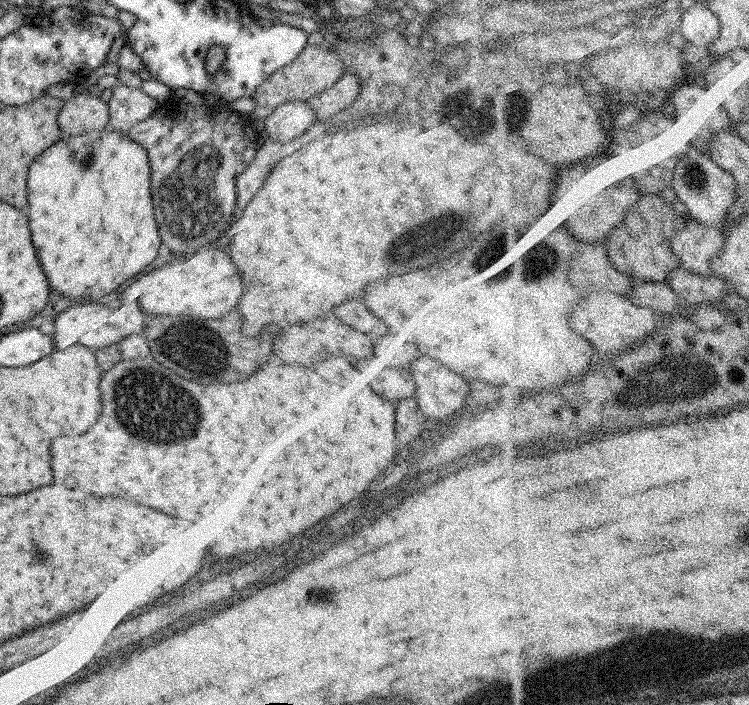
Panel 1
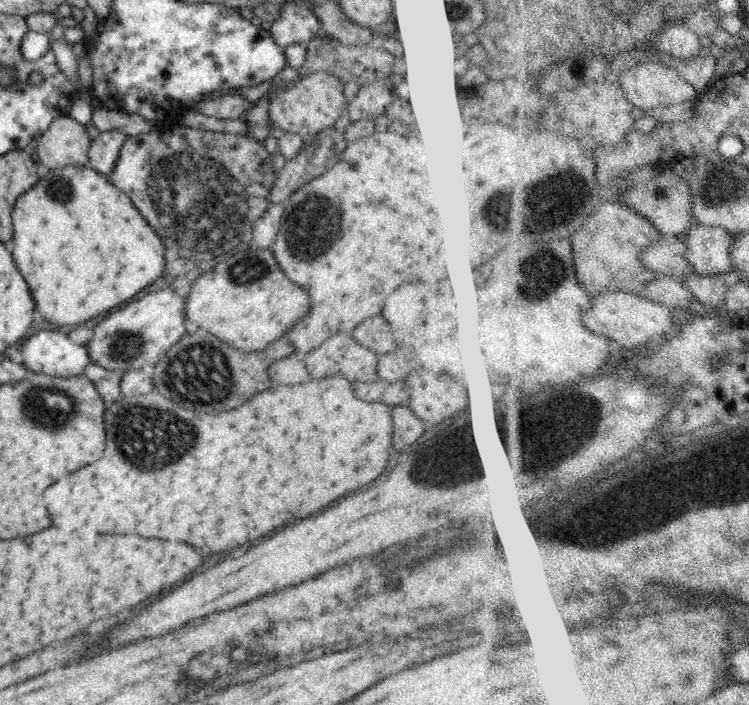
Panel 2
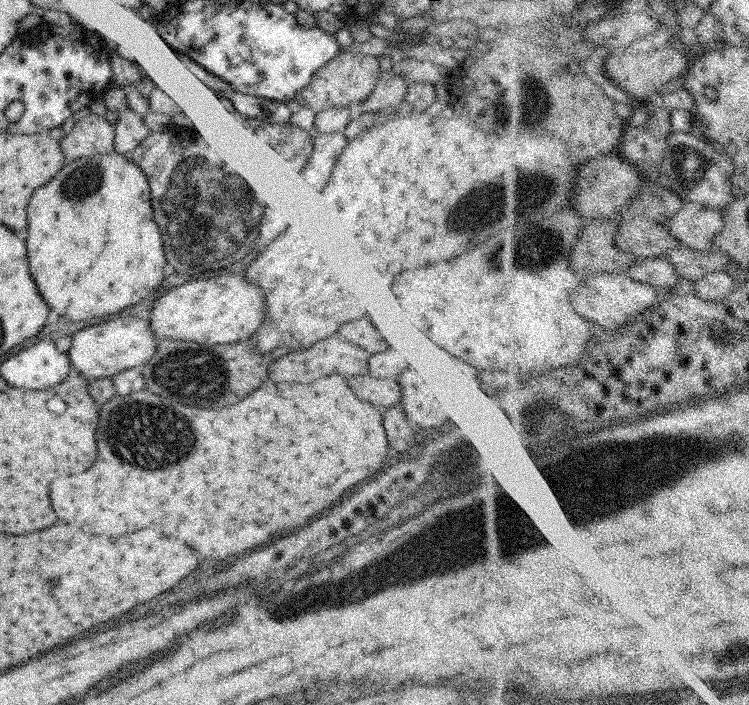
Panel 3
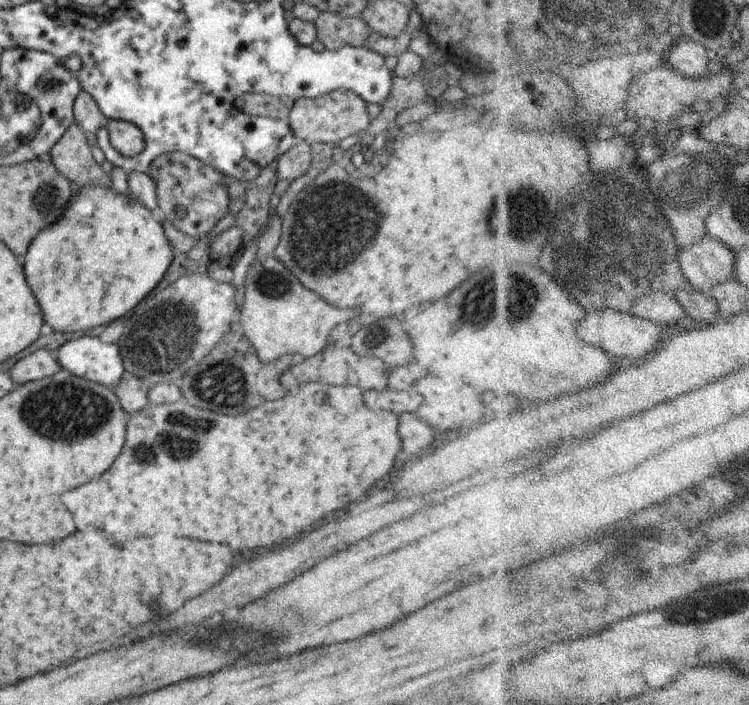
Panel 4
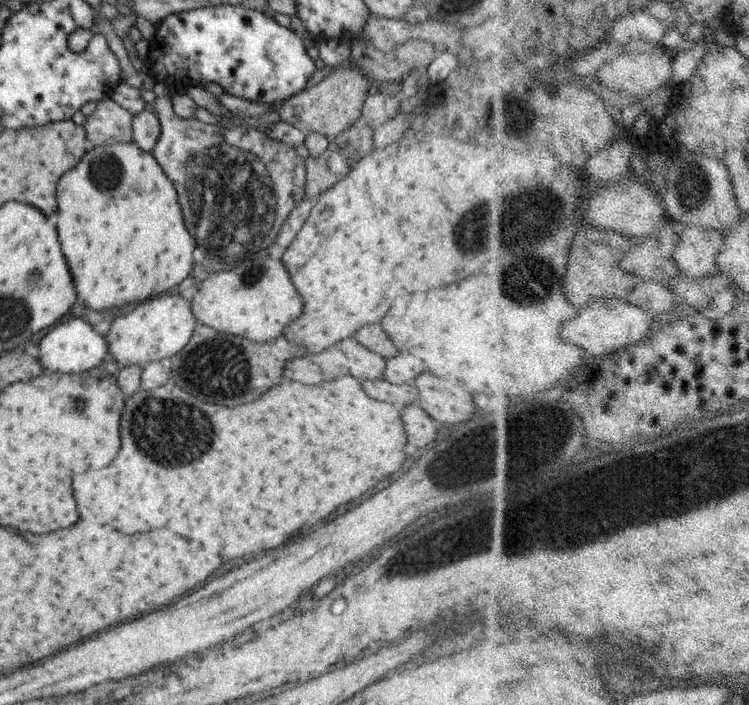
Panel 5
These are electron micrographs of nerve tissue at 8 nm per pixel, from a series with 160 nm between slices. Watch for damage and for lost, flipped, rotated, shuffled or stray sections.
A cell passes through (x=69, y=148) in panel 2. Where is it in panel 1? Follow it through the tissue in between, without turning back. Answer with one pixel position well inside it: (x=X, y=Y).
(x=89, y=112)

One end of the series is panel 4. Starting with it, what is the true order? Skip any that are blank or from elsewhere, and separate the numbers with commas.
4, 2, 5, 3, 1

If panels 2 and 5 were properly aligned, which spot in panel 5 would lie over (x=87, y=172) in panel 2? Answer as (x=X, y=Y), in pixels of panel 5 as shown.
(x=126, y=160)

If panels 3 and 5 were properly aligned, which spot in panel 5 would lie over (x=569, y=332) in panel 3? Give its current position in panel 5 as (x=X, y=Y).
(x=556, y=354)

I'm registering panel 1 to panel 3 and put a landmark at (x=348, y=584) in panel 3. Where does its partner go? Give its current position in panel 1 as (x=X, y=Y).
(x=374, y=582)

